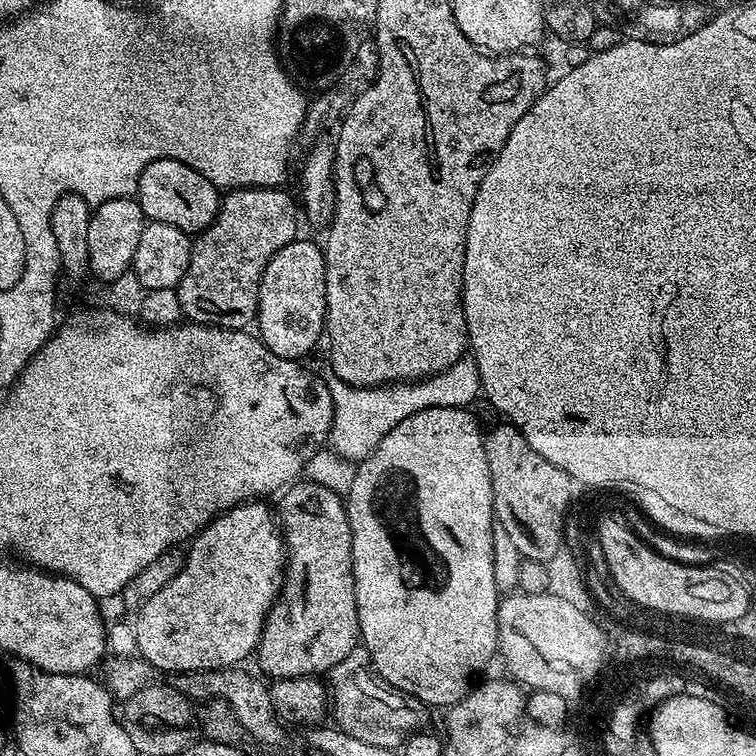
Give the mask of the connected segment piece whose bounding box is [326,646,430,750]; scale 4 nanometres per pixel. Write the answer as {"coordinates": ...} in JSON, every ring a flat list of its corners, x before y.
{"coordinates":[[363,646,350,650,327,673,326,684,330,689,330,716,336,719,335,727,362,742,396,750,408,737,429,727,429,705,384,683,373,671,372,655]]}

